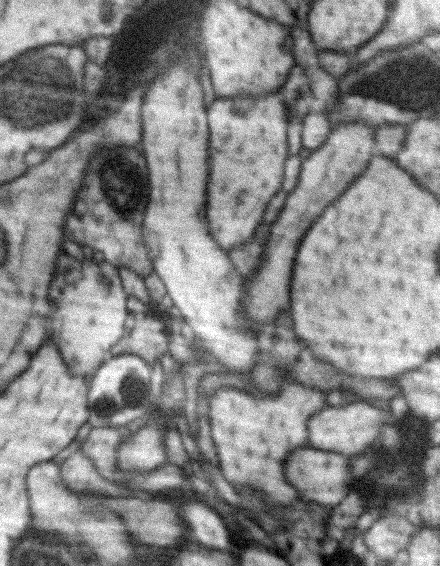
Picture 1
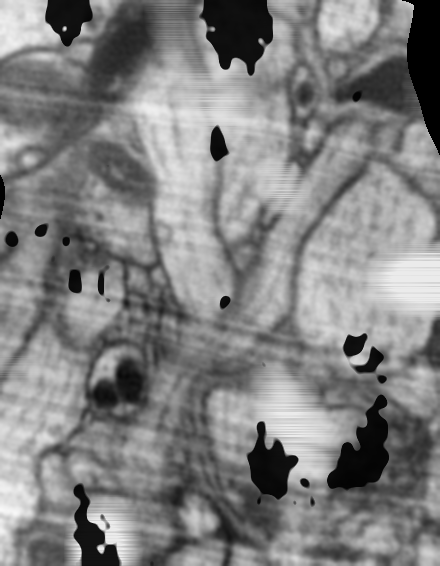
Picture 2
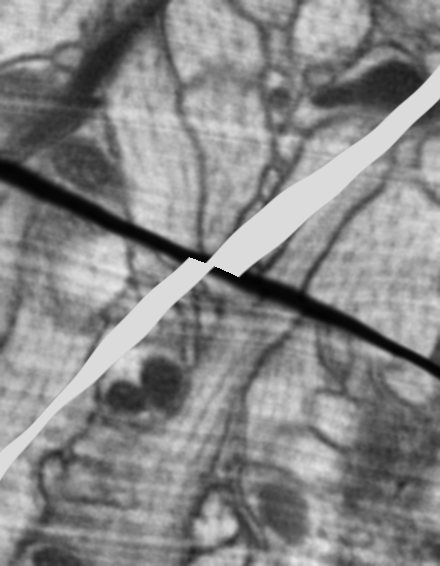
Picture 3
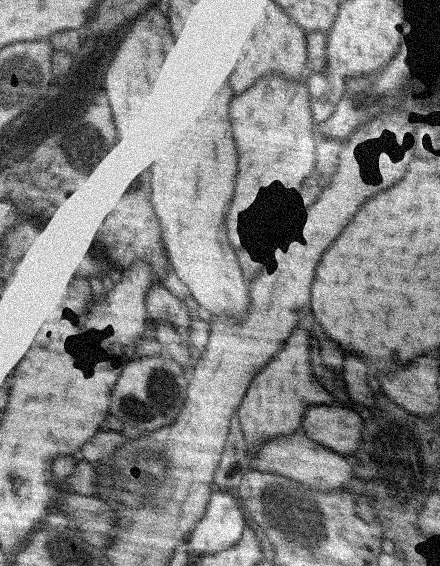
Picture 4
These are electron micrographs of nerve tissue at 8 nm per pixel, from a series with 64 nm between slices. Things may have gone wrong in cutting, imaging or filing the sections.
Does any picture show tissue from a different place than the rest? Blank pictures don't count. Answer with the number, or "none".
none

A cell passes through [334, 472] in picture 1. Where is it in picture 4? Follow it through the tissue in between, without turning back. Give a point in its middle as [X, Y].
[297, 457]

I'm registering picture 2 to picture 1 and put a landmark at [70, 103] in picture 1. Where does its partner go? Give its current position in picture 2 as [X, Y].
[62, 107]

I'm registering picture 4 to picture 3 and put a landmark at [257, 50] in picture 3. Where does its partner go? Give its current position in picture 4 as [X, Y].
[302, 58]

